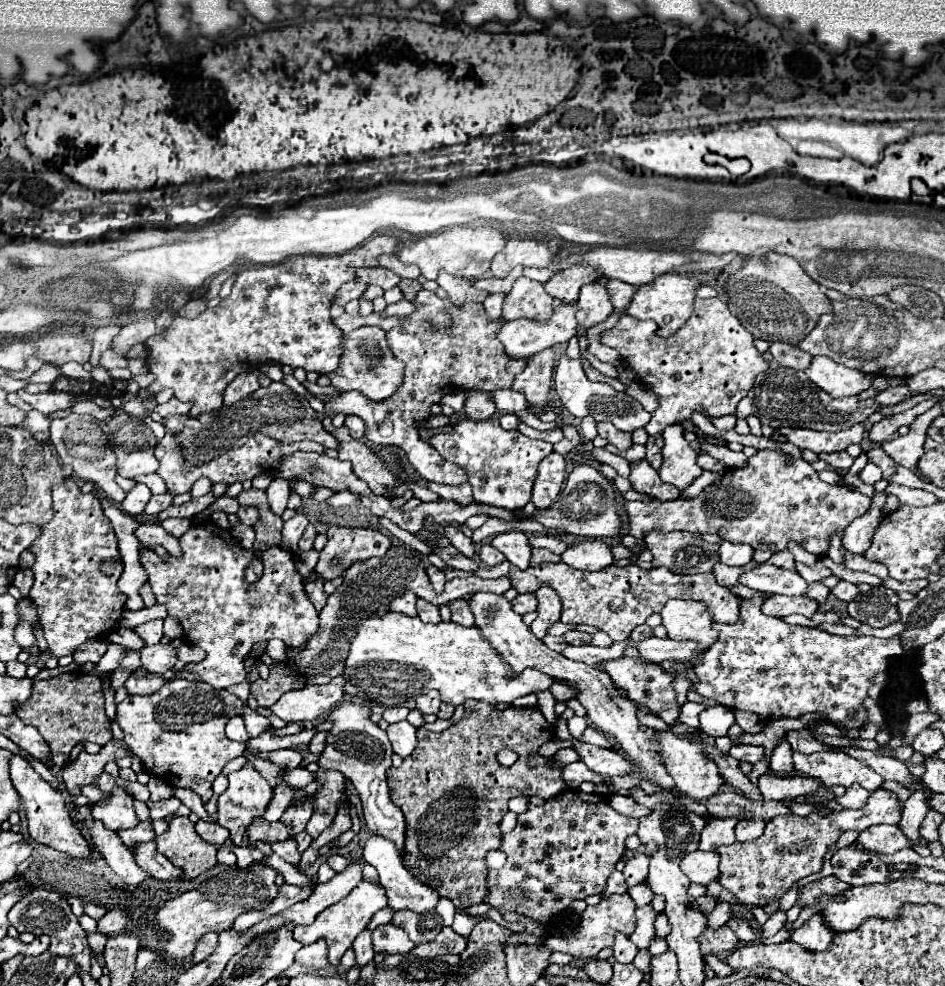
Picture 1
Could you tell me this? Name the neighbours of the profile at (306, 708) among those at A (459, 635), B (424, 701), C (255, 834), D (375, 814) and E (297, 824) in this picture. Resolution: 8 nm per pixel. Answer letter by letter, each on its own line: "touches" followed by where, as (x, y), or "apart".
A: touches (343, 684)
B: apart
C: apart
D: touches (332, 709)
E: apart

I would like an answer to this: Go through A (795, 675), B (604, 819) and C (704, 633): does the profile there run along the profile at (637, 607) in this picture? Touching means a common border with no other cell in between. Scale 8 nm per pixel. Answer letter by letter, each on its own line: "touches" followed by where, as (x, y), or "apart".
A: touches (736, 619)
B: apart
C: touches (694, 600)

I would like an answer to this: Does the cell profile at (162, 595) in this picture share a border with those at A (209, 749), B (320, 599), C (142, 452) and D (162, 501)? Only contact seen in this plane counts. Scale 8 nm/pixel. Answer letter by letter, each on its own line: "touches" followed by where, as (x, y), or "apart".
A: touches (211, 685)
B: touches (309, 600)
C: apart
D: apart

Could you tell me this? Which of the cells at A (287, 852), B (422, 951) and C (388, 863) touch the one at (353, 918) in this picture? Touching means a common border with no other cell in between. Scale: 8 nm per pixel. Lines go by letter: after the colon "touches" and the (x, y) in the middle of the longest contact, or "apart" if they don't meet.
A: apart
B: apart
C: touches (385, 893)

